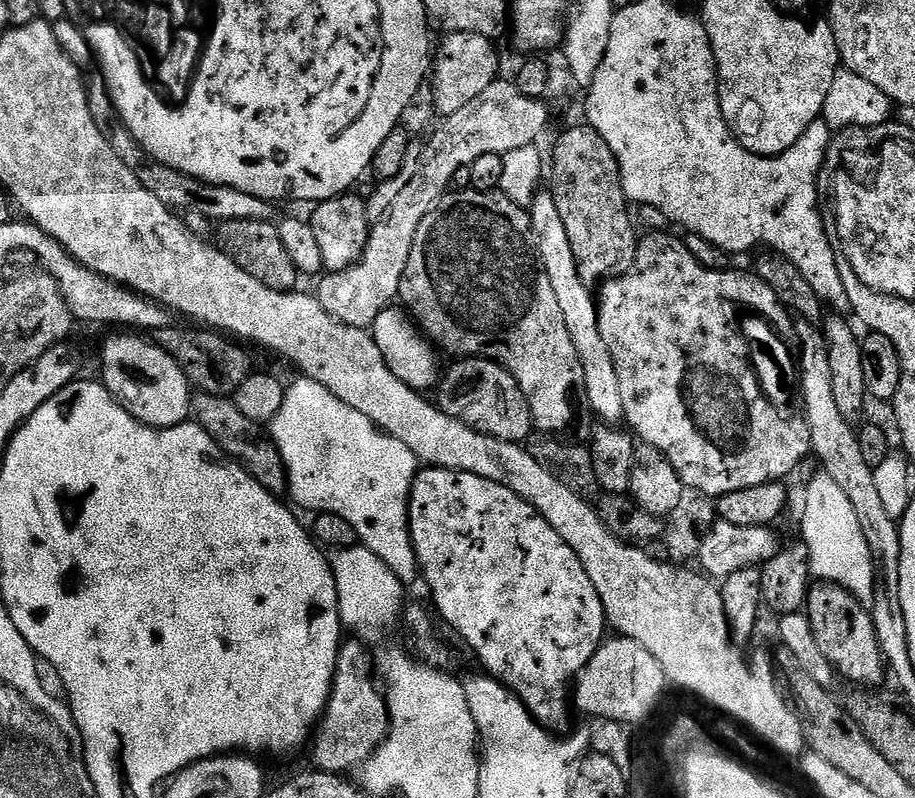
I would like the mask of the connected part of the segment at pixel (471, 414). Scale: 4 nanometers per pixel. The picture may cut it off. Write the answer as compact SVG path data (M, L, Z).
M460 358L448 368L448 373L441 375L438 380L438 387L435 389L434 403L450 418L458 418L466 426L478 430L487 436L493 436L499 440L505 440L511 444L520 444L527 441L534 431L530 406L518 386L518 382L500 364L495 364L493 360L483 358Z

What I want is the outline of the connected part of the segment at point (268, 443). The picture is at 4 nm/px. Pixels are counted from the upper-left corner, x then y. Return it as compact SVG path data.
M197 391L192 397L192 416L195 423L210 434L210 438L231 460L241 464L271 496L283 497L288 492L288 471L282 462L278 446L266 431L265 425L250 422L236 405L235 399Z

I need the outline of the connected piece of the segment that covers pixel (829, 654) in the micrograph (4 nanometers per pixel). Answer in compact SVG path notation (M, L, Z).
M813 583L808 589L806 615L822 654L826 654L826 658L843 679L845 676L846 679L853 680L853 685L869 690L880 686L876 684L882 683L884 676L886 680L886 661L874 634L869 609L855 596L836 584Z

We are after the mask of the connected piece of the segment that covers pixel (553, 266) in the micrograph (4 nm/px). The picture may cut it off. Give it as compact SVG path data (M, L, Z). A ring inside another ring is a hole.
M537 191L532 203L526 208L532 227L532 243L536 249L536 258L544 269L546 278L550 278L550 286L562 309L562 318L566 322L566 330L570 330L570 339L574 342L574 350L578 350L578 358L582 364L584 375L584 400L592 407L592 412L604 422L620 422L624 420L622 406L622 390L618 387L618 374L606 344L602 342L602 332L598 330L596 314L597 297L593 289L582 282L578 274L578 262L574 262L574 249L570 247L570 237L566 234L566 225L562 223L562 214L558 210L558 202L554 202L551 191Z

